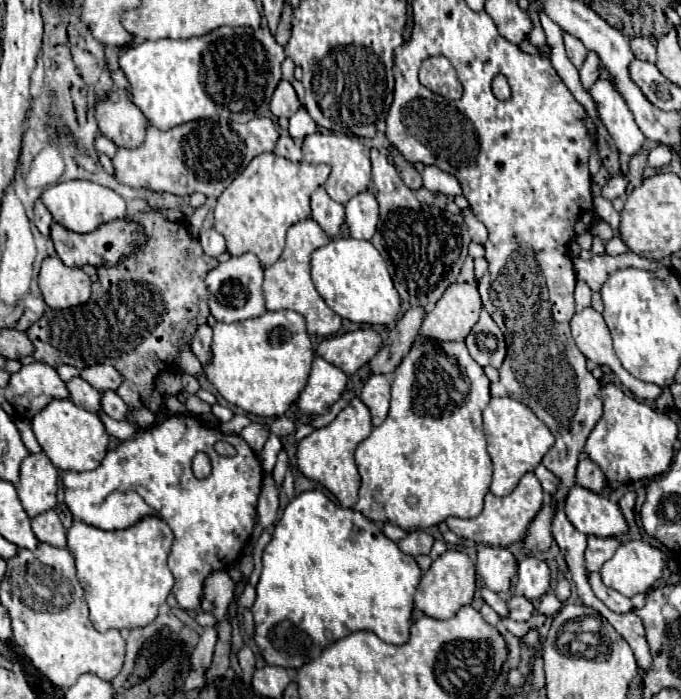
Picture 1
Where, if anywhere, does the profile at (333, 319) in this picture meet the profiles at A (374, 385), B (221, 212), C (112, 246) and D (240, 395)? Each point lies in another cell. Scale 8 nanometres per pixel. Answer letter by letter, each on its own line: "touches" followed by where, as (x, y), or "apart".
A: apart
B: touches (285, 241)
C: apart
D: touches (296, 312)

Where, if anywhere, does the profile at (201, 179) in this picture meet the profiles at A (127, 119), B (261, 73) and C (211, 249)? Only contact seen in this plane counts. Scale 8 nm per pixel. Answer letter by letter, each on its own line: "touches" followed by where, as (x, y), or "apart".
A: touches (137, 146)
B: touches (207, 118)
C: apart

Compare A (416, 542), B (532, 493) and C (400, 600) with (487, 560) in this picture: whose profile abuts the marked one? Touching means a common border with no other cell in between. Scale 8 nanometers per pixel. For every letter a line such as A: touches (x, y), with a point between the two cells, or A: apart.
A: apart
B: touches (493, 546)
C: apart

